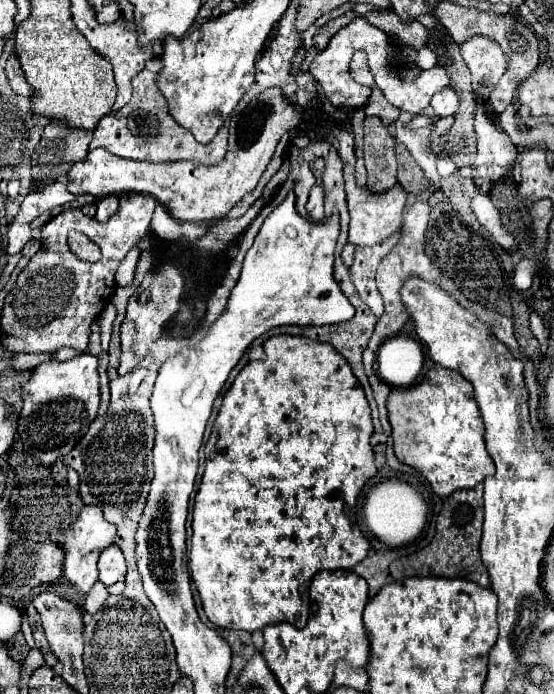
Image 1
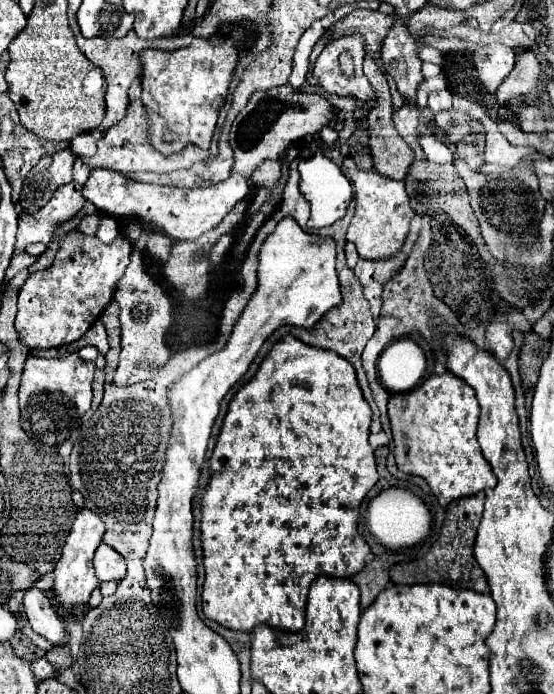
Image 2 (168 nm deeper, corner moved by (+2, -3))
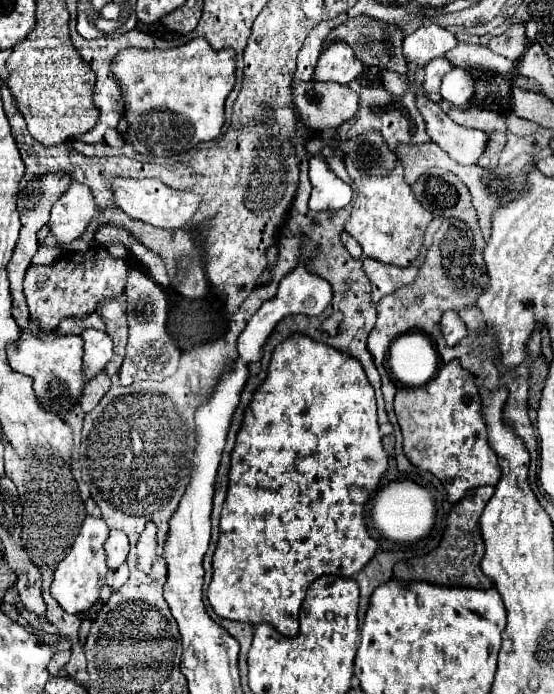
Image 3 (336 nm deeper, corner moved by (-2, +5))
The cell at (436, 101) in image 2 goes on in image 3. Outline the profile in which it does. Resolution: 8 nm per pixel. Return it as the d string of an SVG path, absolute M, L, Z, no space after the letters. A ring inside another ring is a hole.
M437 57L437 59L429 61L429 63L425 65L423 89L425 89L427 93L431 93L431 95L437 95L443 75L445 75L447 71L451 71L451 69L453 69L453 65L451 65L447 59L443 59L443 57Z

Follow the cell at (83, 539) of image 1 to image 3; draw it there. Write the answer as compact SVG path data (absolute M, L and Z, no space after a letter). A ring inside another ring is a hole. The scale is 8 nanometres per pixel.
M85 517L79 535L75 537L75 543L71 545L71 551L67 557L57 565L53 571L51 581L51 597L67 611L67 613L85 613L91 609L91 605L99 599L101 587L105 585L105 575L109 571L105 561L105 541L107 541L109 529L103 519L97 517Z

